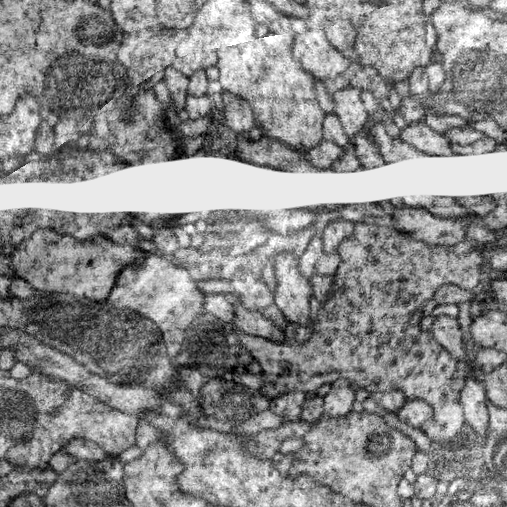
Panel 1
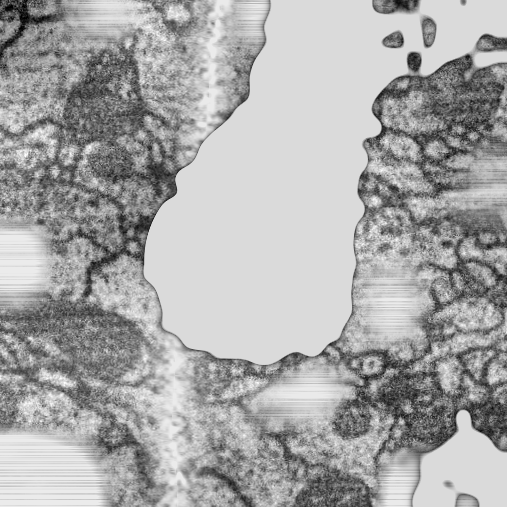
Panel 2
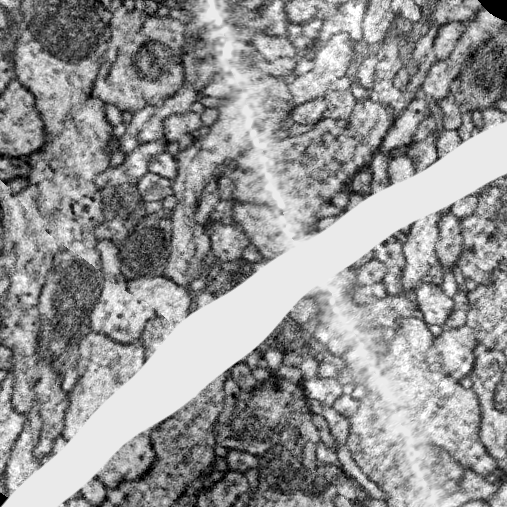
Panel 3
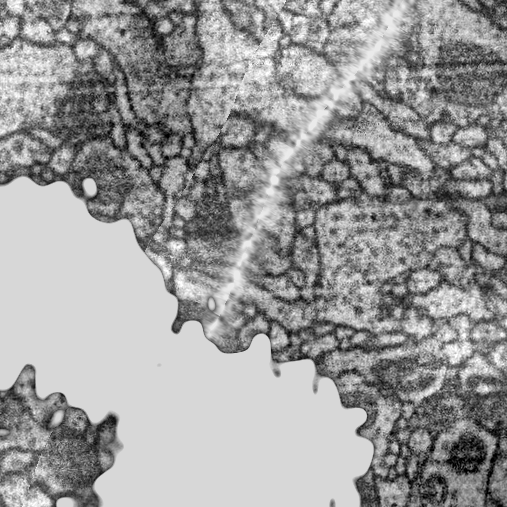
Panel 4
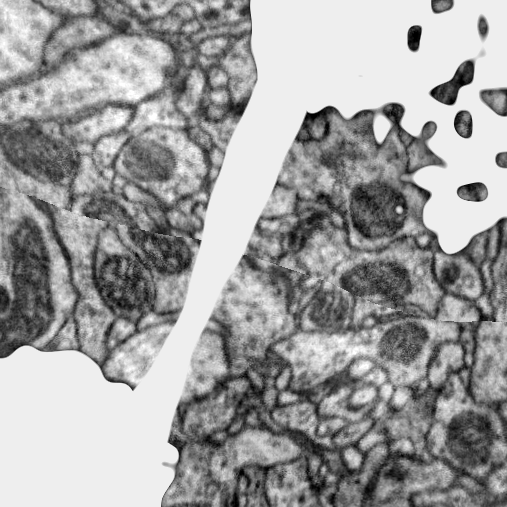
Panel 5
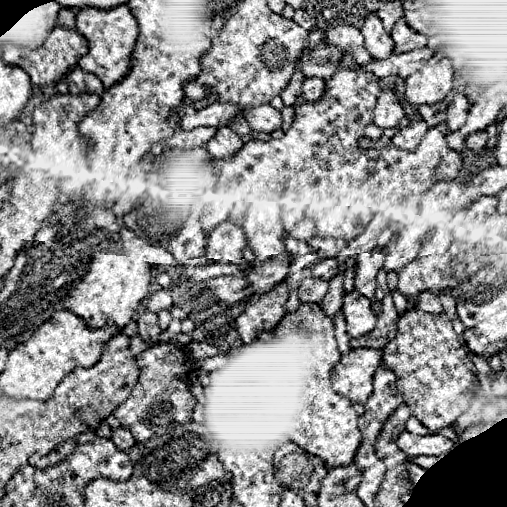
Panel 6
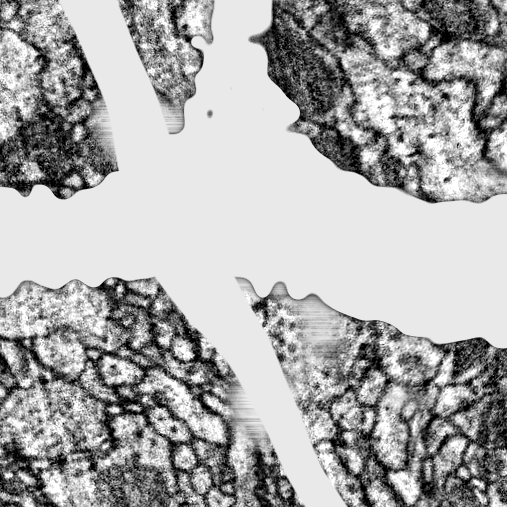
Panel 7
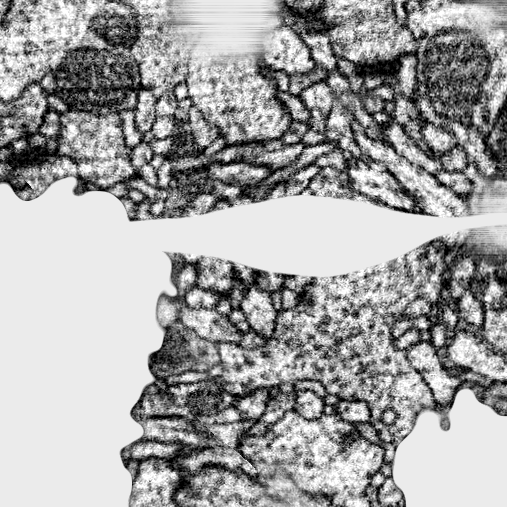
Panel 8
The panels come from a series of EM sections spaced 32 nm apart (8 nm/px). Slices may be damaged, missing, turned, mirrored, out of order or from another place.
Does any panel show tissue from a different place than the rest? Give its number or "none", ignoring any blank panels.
5

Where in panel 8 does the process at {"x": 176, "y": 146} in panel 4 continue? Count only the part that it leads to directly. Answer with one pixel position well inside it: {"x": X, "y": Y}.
{"x": 167, "y": 107}

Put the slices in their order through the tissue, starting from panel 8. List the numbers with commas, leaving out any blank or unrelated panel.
8, 1, 6, 2, 7, 3, 4

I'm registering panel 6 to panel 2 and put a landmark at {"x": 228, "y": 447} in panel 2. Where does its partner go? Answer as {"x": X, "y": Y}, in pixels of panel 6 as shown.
{"x": 150, "y": 94}

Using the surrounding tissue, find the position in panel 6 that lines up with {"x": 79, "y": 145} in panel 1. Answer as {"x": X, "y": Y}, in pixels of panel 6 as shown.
{"x": 105, "y": 419}

